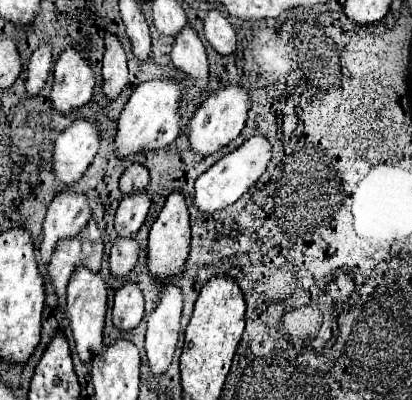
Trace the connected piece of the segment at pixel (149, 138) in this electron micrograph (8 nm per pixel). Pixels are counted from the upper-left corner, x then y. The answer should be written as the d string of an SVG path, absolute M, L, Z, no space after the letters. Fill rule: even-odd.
M174 78L148 80L140 84L120 114L116 132L116 154L120 158L128 158L140 150L156 150L174 142L182 132L180 102L184 100L184 96L186 96L186 86Z

